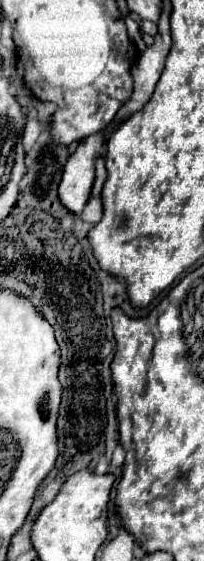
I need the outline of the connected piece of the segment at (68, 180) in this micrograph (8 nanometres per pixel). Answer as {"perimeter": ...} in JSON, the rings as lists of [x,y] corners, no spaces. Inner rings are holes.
{"perimeter":[[[110,122],[104,130],[84,138],[64,166],[58,194],[62,204],[74,214],[80,214],[90,198],[90,190],[94,184],[94,166],[102,156],[106,134],[110,130],[114,130],[114,122]]]}

